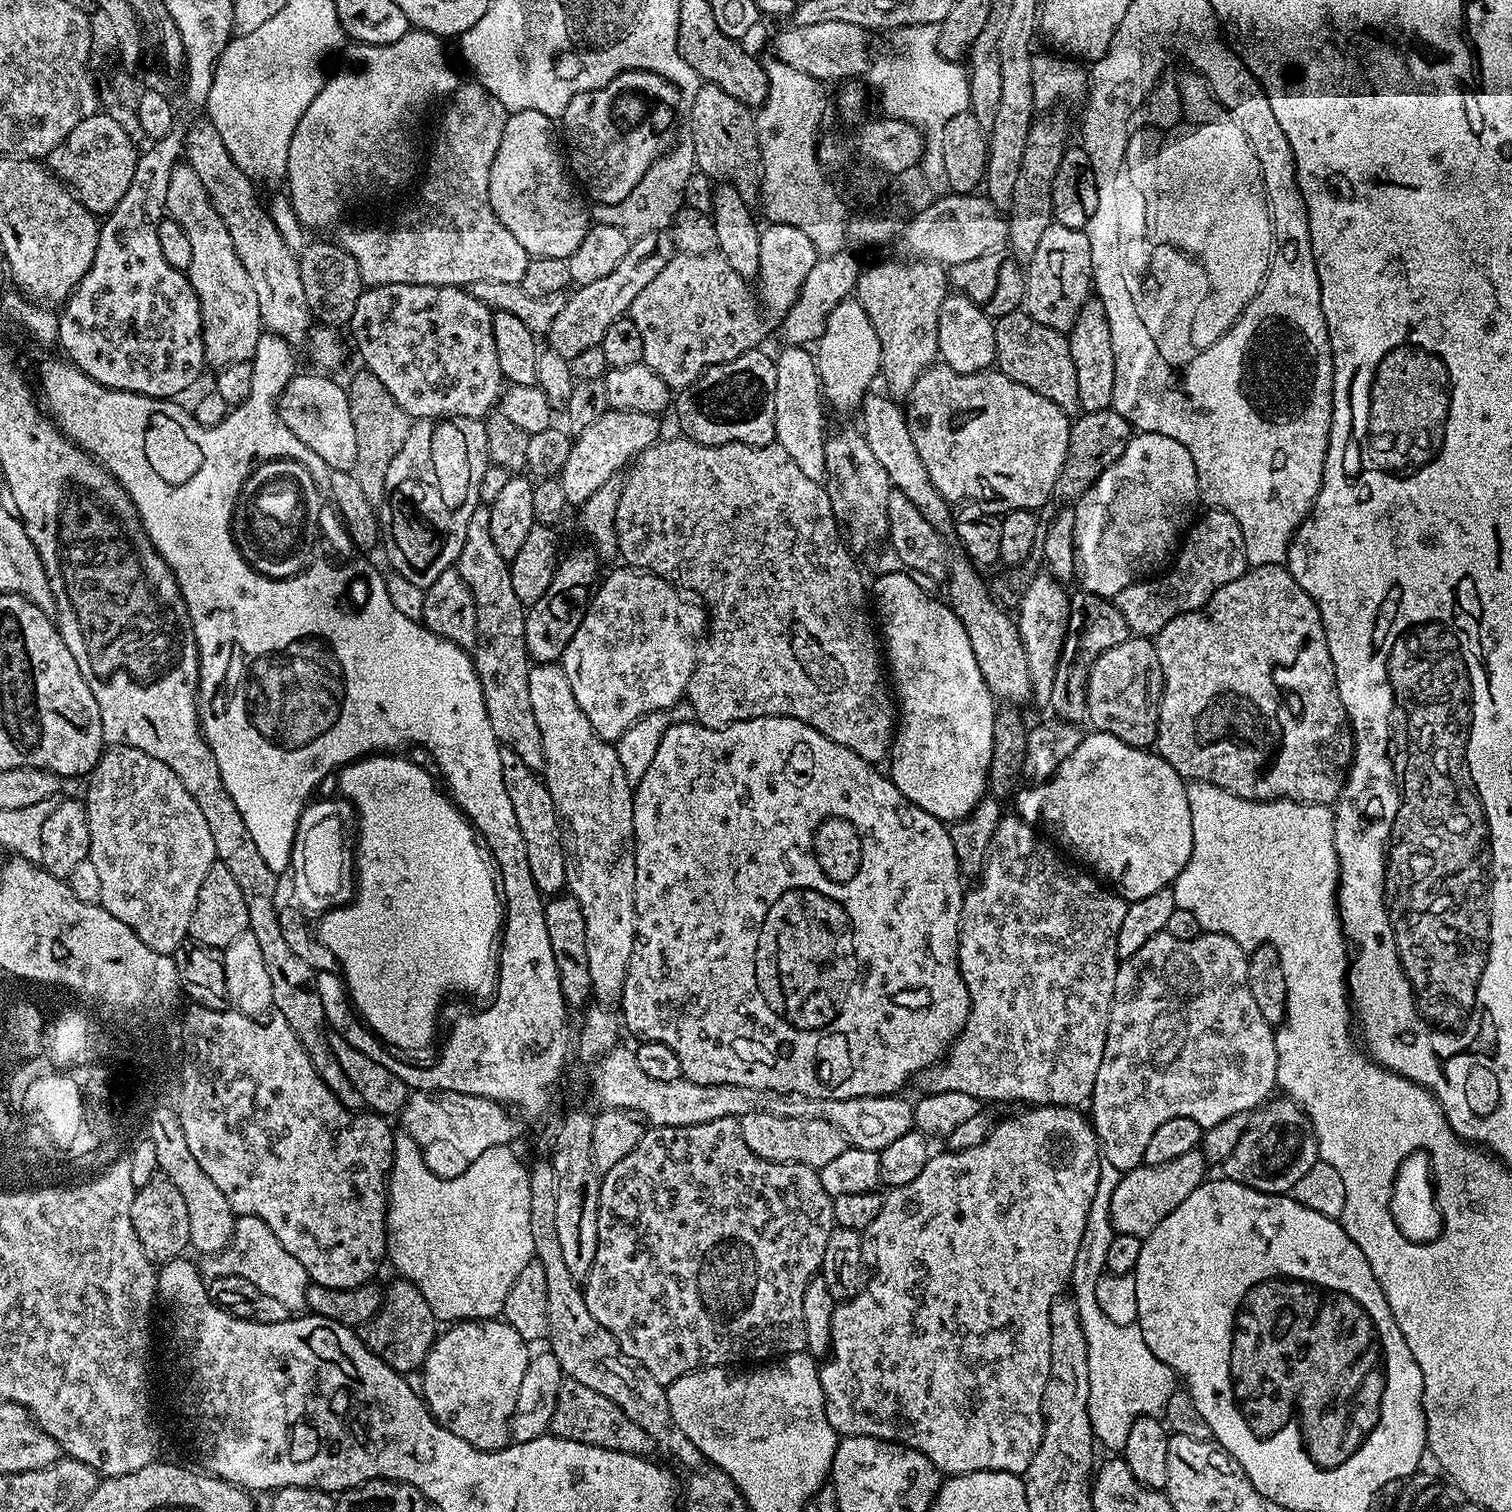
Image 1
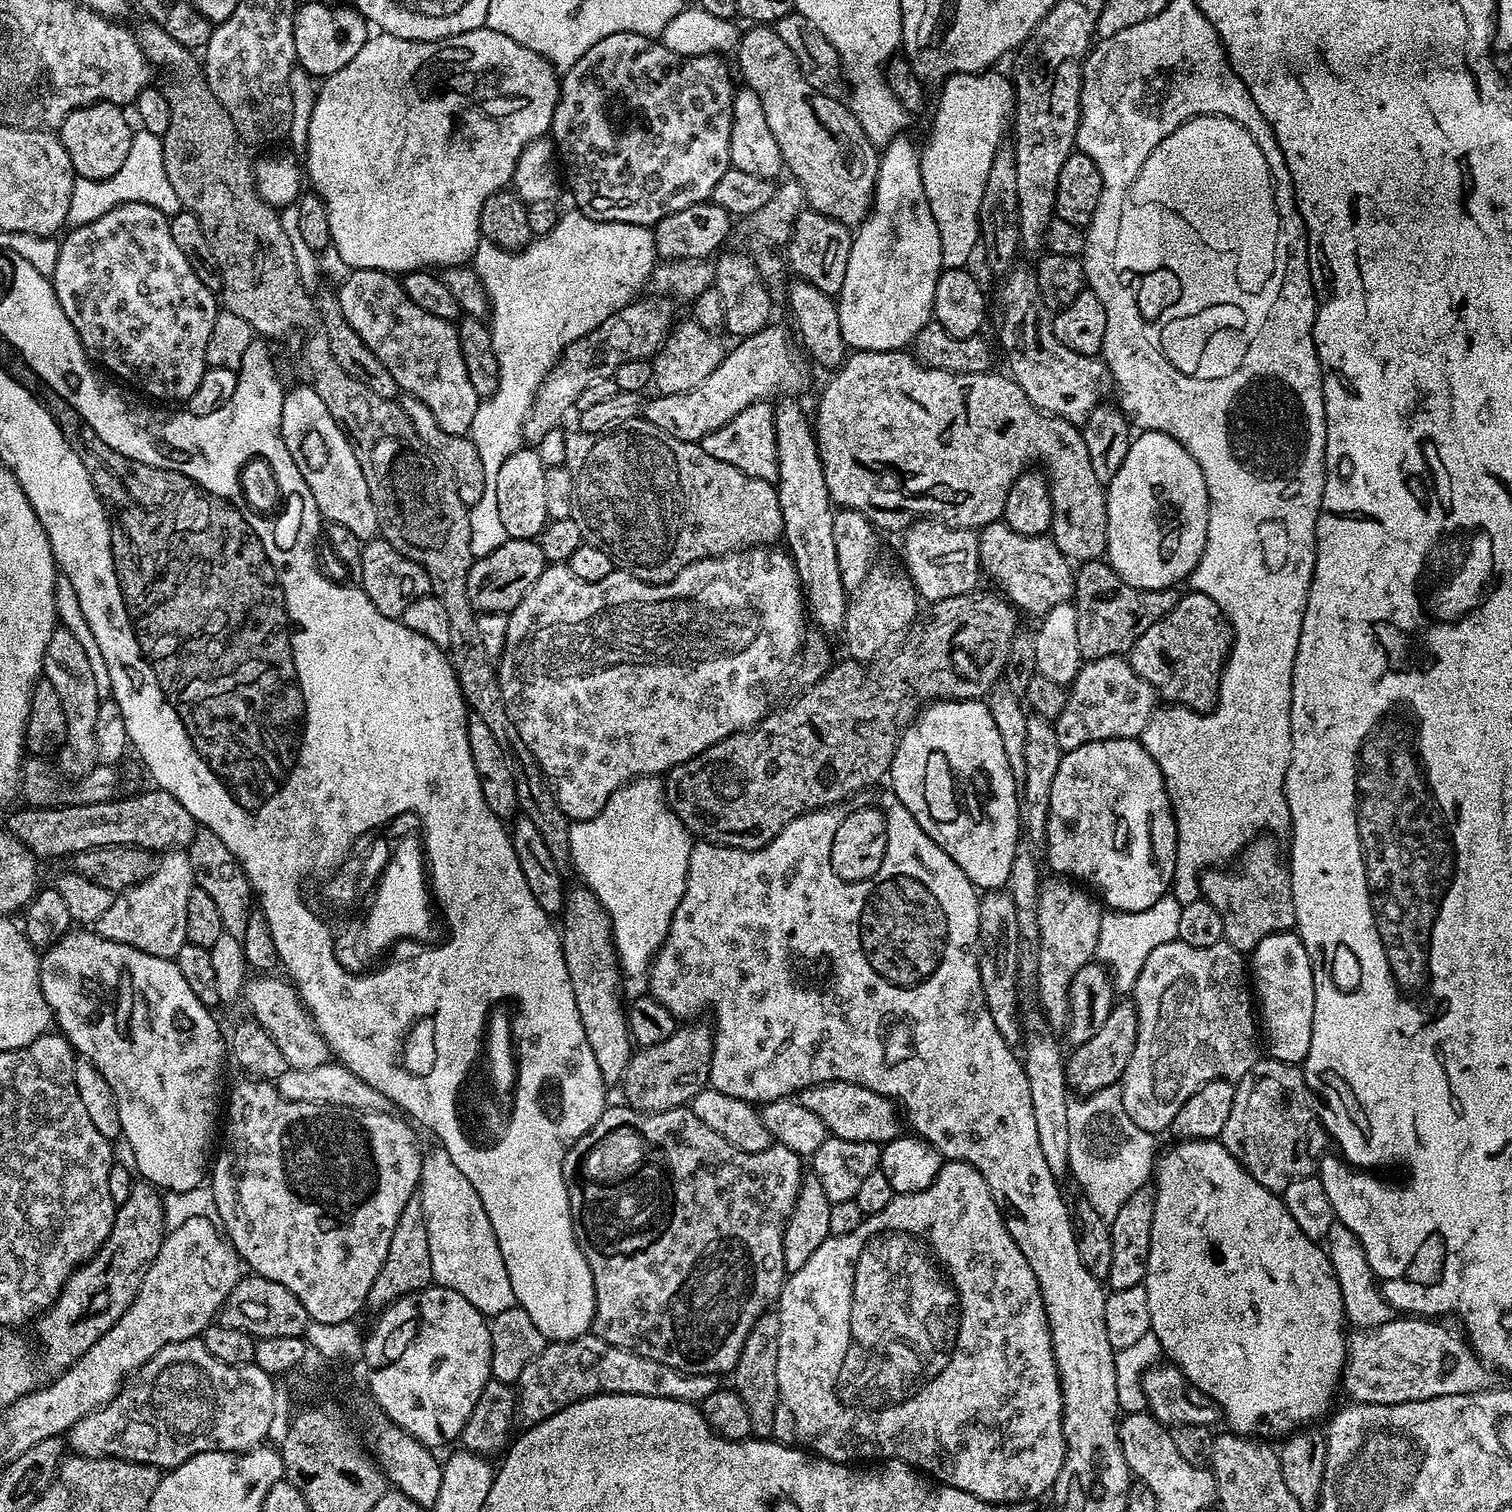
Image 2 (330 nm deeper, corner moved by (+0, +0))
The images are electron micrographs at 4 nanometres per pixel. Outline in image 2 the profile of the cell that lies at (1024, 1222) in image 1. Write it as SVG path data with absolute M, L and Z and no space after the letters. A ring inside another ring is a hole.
M949 1160L941 1163L938 1170L938 1178L926 1190L911 1192L910 1194L893 1195L890 1206L873 1216L866 1216L862 1226L853 1230L850 1234L841 1236L828 1236L814 1255L804 1263L802 1270L791 1273L785 1279L784 1287L780 1290L778 1301L780 1314L780 1333L778 1334L778 1400L787 1406L790 1414L794 1416L796 1435L809 1444L815 1455L826 1459L835 1460L837 1464L849 1462L868 1462L873 1456L876 1462L883 1460L903 1460L905 1464L921 1473L927 1474L933 1481L941 1484L949 1484L951 1488L966 1490L983 1500L989 1500L991 1504L1018 1504L1021 1502L1035 1501L1035 1496L1051 1493L1054 1482L1058 1478L1058 1470L1062 1470L1064 1461L1064 1427L1062 1426L1062 1394L1060 1393L1060 1375L1054 1362L1054 1350L1050 1338L1050 1326L1046 1318L1046 1310L1042 1302L1042 1294L1038 1290L1038 1278L1034 1278L1034 1270L1026 1262L1022 1250L1010 1238L1010 1230L1006 1230L1004 1216L1000 1208L994 1202L982 1174L974 1170L961 1160ZM890 1232L904 1232L908 1236L919 1238L930 1249L931 1255L942 1265L947 1279L956 1290L956 1299L960 1305L960 1333L956 1336L956 1348L948 1359L948 1365L940 1371L933 1380L929 1380L923 1388L916 1389L907 1400L901 1404L892 1404L889 1408L877 1408L865 1410L863 1408L850 1408L836 1397L836 1379L844 1365L844 1359L848 1353L848 1345L852 1339L850 1334L850 1302L852 1301L852 1287L854 1286L854 1270L858 1262L858 1256L866 1246L866 1242L873 1236Z

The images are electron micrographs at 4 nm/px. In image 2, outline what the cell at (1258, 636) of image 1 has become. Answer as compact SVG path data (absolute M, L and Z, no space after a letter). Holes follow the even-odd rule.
M1189 591L1181 595L1180 600L1142 638L1134 642L1132 651L1127 653L1126 659L1132 665L1133 670L1156 691L1161 701L1172 706L1182 708L1194 708L1197 710L1208 710L1216 703L1216 695L1220 689L1220 675L1224 669L1224 661L1228 658L1228 650L1233 642L1232 629L1227 620L1220 615L1220 608L1206 594Z

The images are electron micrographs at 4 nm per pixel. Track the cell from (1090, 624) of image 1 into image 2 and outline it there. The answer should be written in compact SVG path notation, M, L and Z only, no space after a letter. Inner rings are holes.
M1103 559L1085 560L1074 572L1074 603L1076 605L1076 617L1078 618L1078 650L1085 661L1106 658L1107 656L1124 656L1132 651L1134 642L1154 626L1178 603L1182 595L1179 587L1159 588L1135 588L1125 582L1111 564Z

